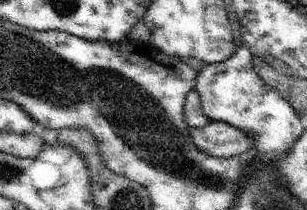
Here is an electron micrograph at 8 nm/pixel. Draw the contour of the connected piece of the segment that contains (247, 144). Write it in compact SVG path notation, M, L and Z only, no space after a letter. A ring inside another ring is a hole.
M211 121L204 127L192 127L189 132L193 144L212 157L244 155L253 146L248 133L226 122Z

